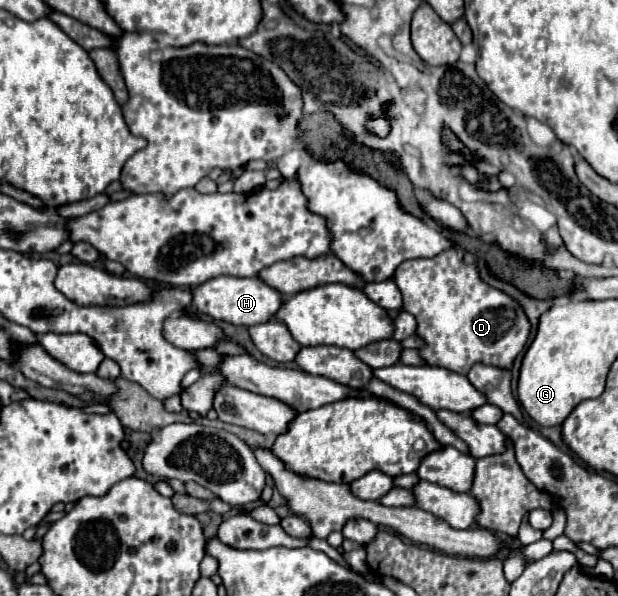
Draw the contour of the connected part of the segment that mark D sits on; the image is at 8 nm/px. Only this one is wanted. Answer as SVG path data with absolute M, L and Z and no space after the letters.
M447 249L445 253L433 257L433 259L411 259L403 261L397 267L397 273L393 275L393 281L397 283L401 295L403 295L403 309L415 315L417 319L417 335L425 341L425 345L419 349L421 357L429 365L445 367L455 373L465 375L471 365L485 361L487 365L495 367L511 367L511 361L523 351L529 333L531 333L531 323L523 311L523 307L509 297L507 293L487 285L479 277L479 269L473 263L465 263L459 255L457 249Z

